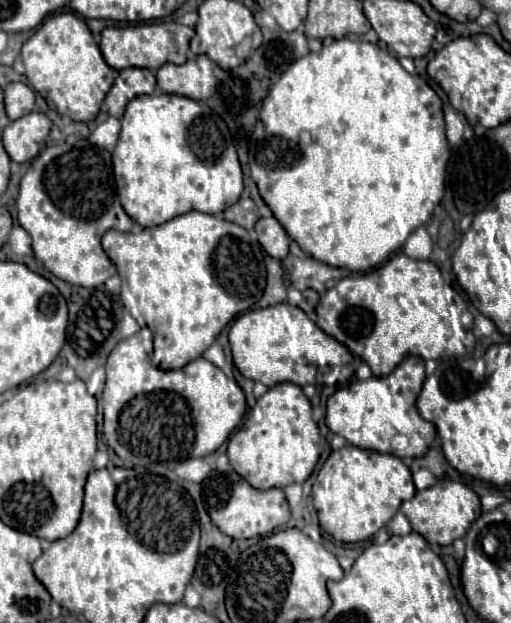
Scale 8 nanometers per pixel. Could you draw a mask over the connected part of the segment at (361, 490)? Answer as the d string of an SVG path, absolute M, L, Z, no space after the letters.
M345 445L333 451L323 463L313 485L313 503L319 515L319 525L335 541L355 543L373 537L399 511L405 499L415 495L415 485L409 467L395 455L363 451Z

